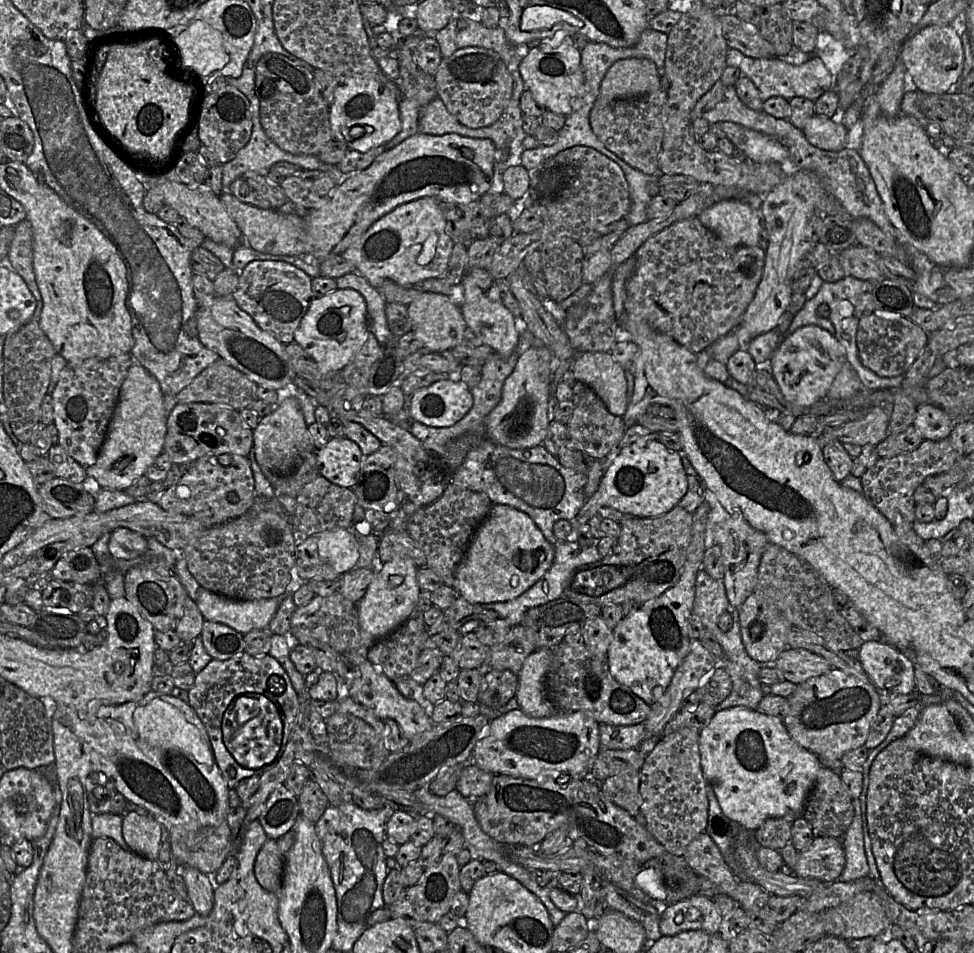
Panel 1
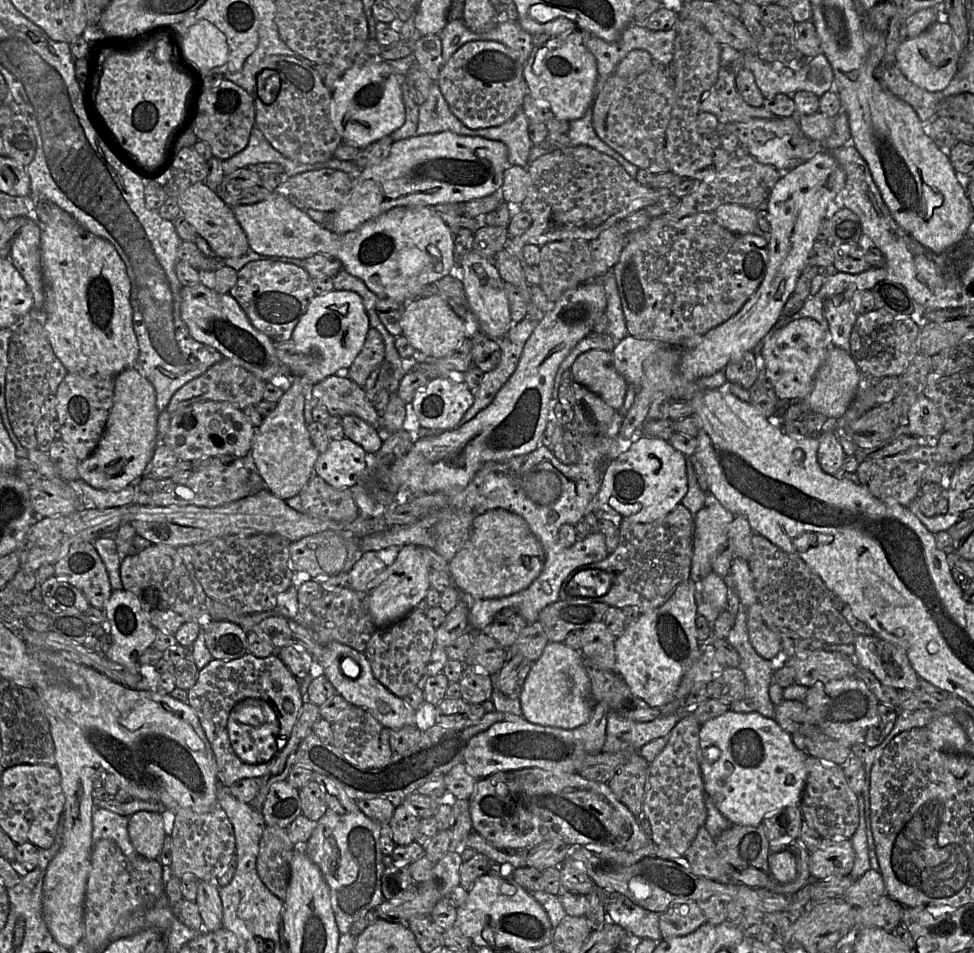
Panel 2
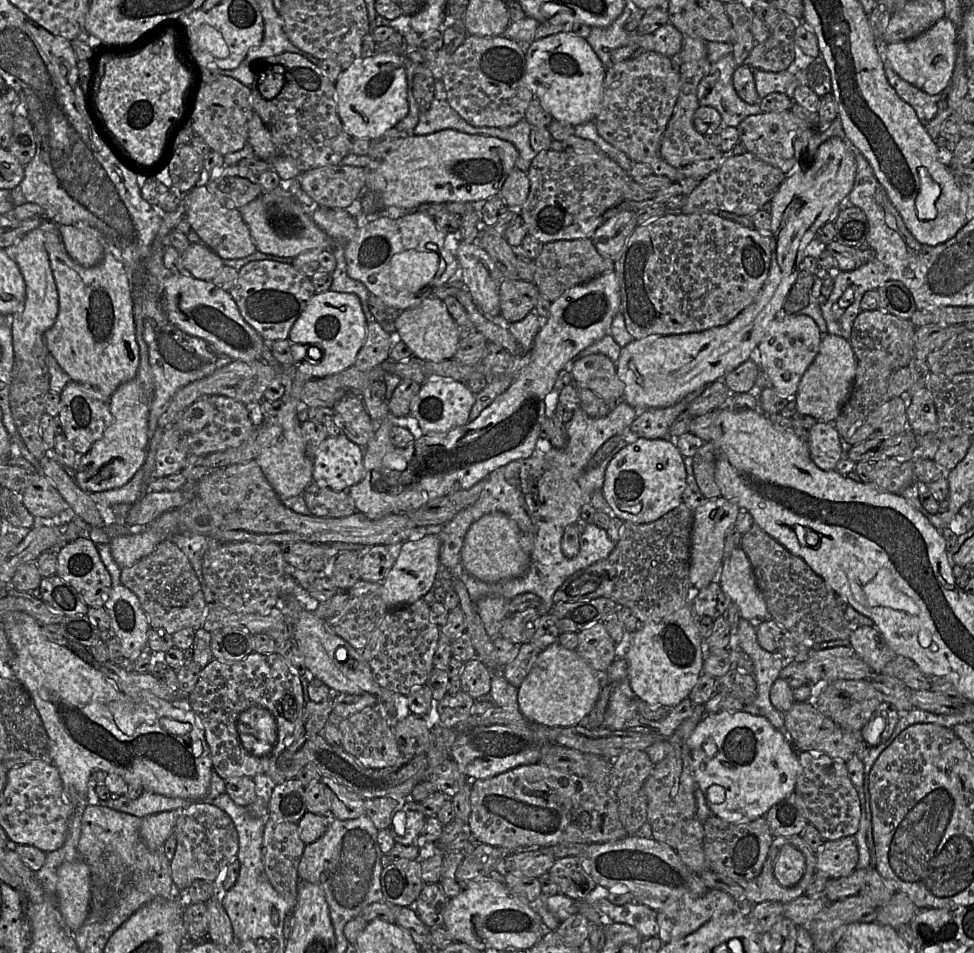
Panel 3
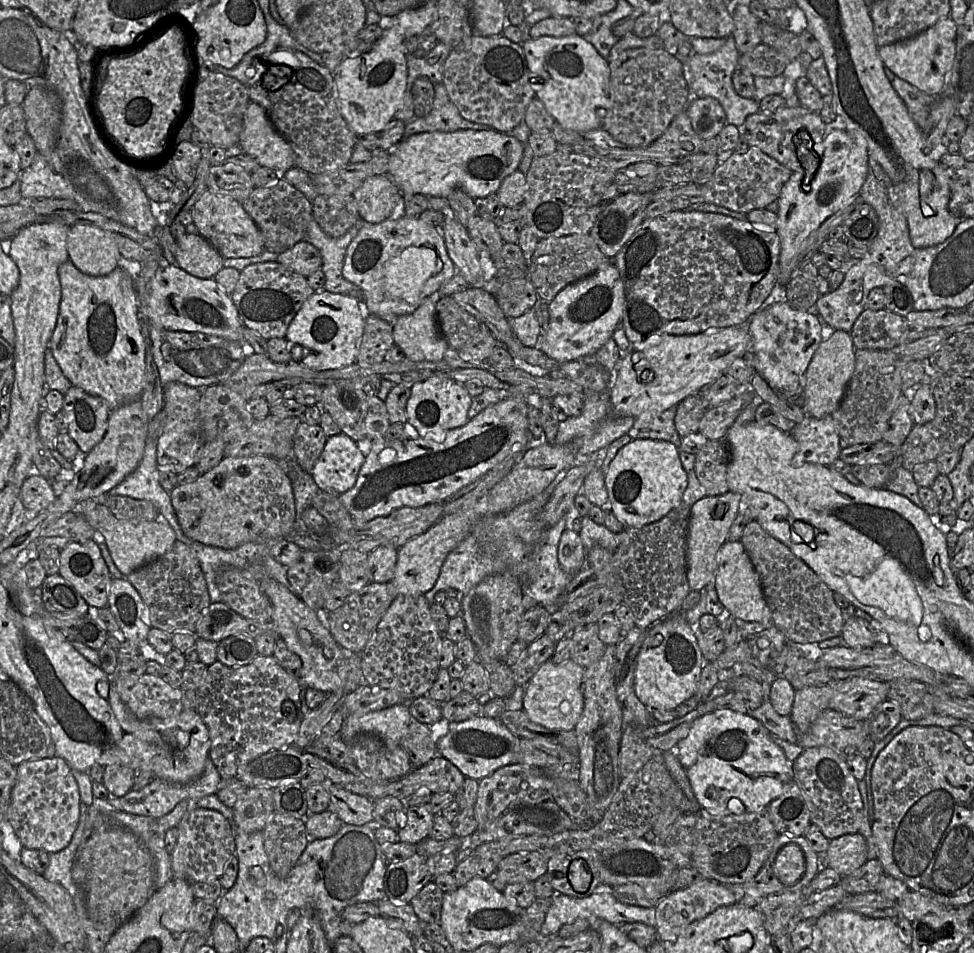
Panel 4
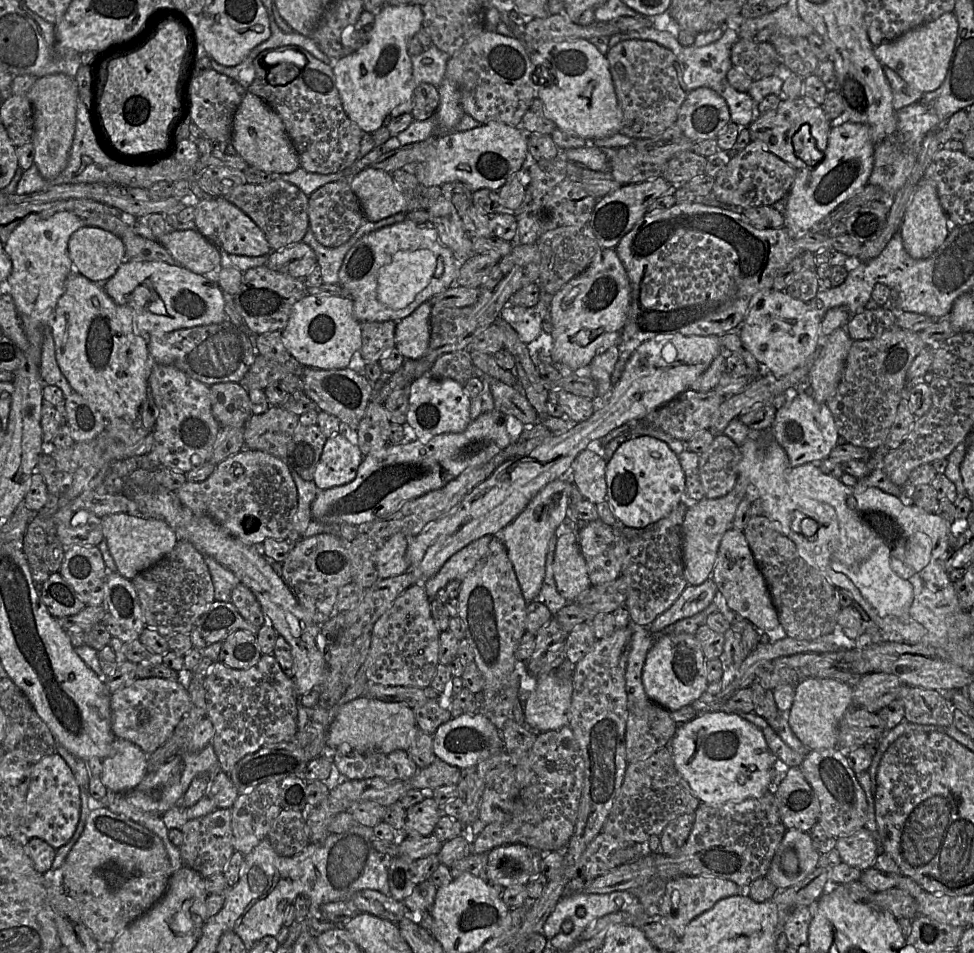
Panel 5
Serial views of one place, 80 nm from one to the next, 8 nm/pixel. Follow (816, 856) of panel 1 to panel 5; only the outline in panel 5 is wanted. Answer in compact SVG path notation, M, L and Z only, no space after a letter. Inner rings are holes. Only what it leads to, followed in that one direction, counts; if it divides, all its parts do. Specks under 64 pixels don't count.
M865 827L837 838L835 850L842 862L861 871L871 868L880 852L871 832Z

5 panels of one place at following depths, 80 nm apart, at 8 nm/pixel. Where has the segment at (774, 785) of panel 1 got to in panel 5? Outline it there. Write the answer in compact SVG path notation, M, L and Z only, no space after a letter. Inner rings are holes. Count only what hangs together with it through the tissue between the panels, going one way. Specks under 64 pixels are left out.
M706 712L698 713L697 716L691 721L678 724L670 742L670 749L676 771L686 781L699 802L709 807L721 807L726 803L759 798L769 791L778 758L769 749L761 730L734 713Z

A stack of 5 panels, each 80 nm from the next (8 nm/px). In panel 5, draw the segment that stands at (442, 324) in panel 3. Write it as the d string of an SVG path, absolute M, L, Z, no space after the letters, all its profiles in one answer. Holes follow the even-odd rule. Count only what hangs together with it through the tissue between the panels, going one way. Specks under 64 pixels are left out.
M429 302L423 303L411 315L396 323L395 347L406 360L421 359L428 351L431 309L432 305Z

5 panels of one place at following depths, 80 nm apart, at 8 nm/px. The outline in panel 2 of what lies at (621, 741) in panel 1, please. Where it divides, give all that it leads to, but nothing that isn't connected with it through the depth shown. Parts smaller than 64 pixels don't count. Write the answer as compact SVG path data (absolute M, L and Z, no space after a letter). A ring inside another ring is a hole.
M682 706L680 712L660 715L653 721L636 722L610 710L607 716L606 736L616 736L639 750L643 745L656 738L668 736L684 712L686 709Z

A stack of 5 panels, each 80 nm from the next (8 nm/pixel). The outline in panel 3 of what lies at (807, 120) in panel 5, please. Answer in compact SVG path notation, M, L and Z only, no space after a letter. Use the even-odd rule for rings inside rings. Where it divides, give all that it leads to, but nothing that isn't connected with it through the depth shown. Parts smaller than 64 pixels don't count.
M791 110L771 113L760 113L746 117L737 127L739 140L747 151L758 159L779 168L786 175L804 161L810 164L822 144L820 128L811 126L797 117ZM805 153L805 155L803 155Z

